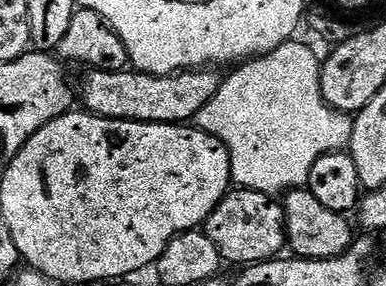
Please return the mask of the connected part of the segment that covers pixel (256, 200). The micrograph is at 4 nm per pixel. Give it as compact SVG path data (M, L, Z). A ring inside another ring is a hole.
M248 187L228 191L215 212L208 217L205 230L209 241L217 245L217 253L221 253L227 265L267 263L270 259L282 256L287 247L287 218L282 202Z

